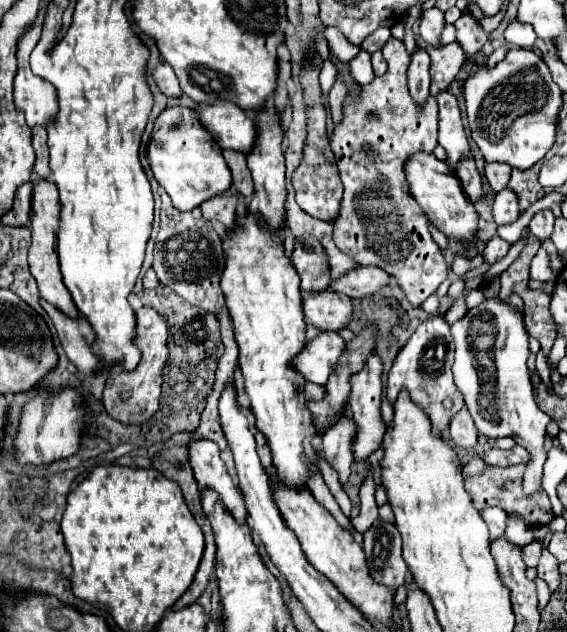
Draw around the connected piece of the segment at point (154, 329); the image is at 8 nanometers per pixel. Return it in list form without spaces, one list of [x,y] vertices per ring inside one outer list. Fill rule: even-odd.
[[[142,307],[136,311],[136,319],[138,319],[138,349],[142,351],[142,361],[140,367],[136,367],[136,371],[128,373],[122,371],[122,367],[114,367],[114,371],[110,373],[106,387],[104,387],[104,409],[110,417],[114,417],[120,423],[146,423],[160,405],[160,385],[162,385],[162,369],[168,361],[168,325],[166,319],[152,307]],[[128,391],[128,399],[122,399],[120,393]]]

